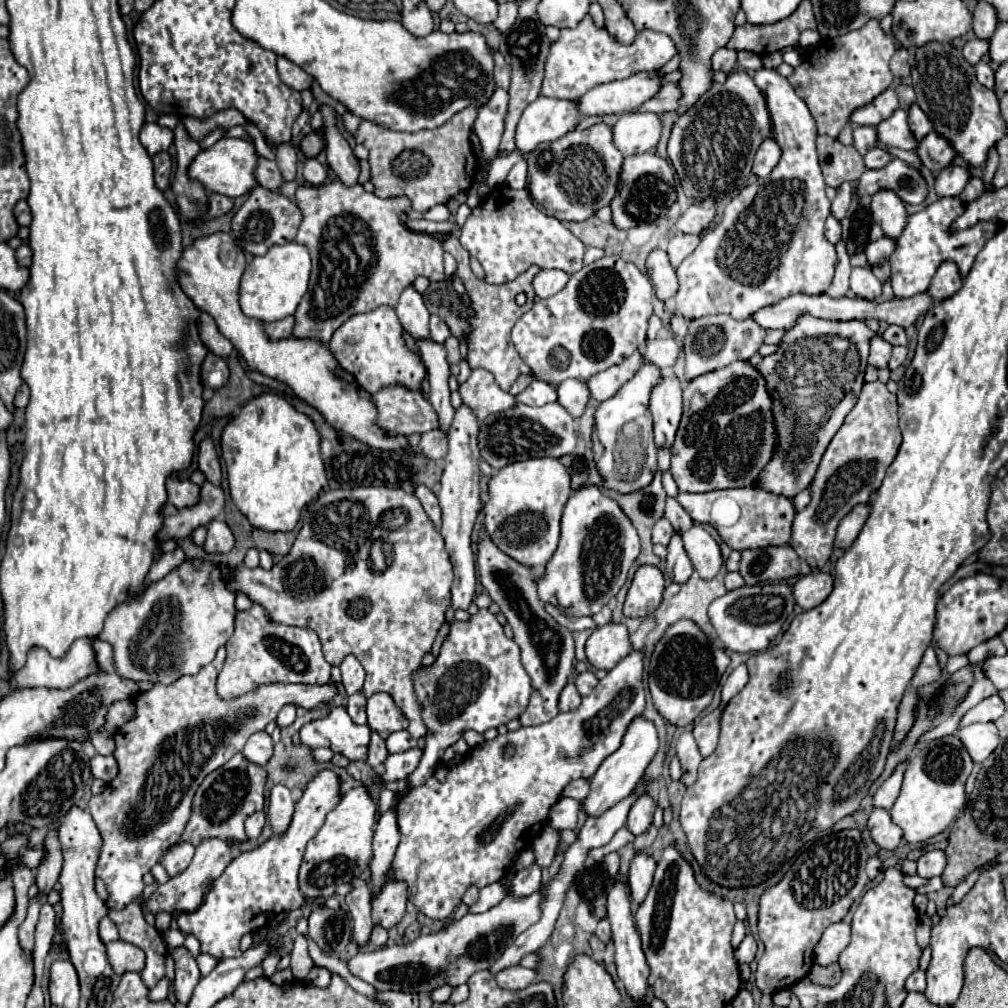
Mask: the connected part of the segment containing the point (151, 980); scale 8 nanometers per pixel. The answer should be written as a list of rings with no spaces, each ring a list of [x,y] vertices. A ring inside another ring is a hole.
[[[136,900],[124,910],[108,912],[108,916],[118,926],[120,940],[130,942],[144,950],[146,966],[140,972],[140,976],[148,988],[154,988],[158,980],[164,978],[164,960],[166,960],[168,950],[166,950],[163,935],[146,922]]]

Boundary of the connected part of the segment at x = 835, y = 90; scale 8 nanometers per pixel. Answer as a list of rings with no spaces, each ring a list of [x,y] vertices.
[[[870,20],[860,30],[848,32],[834,40],[824,40],[812,54],[810,60],[794,70],[788,78],[798,96],[808,104],[820,134],[838,136],[844,124],[848,124],[850,112],[874,100],[880,92],[890,88],[892,72],[888,62],[896,52],[892,36],[884,34],[878,20]]]

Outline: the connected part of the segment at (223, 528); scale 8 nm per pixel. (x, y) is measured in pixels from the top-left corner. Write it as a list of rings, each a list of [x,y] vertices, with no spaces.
[[[212,520],[206,526],[206,530],[208,530],[208,536],[206,536],[206,542],[204,542],[204,550],[208,554],[226,554],[234,548],[234,536],[232,536],[226,522]]]

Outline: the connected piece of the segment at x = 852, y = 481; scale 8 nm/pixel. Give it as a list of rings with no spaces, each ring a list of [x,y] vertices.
[[[882,382],[864,384],[858,404],[846,416],[842,428],[822,456],[810,486],[810,504],[794,518],[790,546],[812,568],[822,568],[828,562],[838,522],[850,514],[856,504],[868,504],[870,496],[880,488],[886,468],[898,454],[900,442],[902,434],[898,426],[896,396],[890,394]]]

